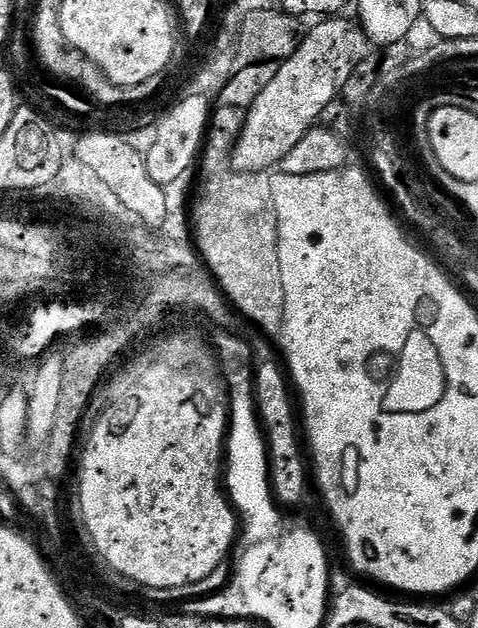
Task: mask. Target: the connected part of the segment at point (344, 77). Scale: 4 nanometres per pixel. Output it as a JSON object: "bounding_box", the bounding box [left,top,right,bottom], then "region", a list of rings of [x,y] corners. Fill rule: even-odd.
{"bounding_box":[230,19,373,169],"region":[[[323,19],[315,26],[306,30],[303,41],[293,52],[291,58],[284,60],[280,71],[273,79],[273,83],[259,95],[251,107],[246,110],[246,121],[239,140],[235,142],[230,154],[230,168],[234,169],[263,169],[263,165],[276,165],[283,163],[283,153],[299,141],[299,133],[313,125],[314,119],[321,116],[324,108],[343,93],[342,89],[356,76],[358,67],[368,60],[367,52],[373,49],[367,34],[354,20],[339,21],[343,19]]]}

